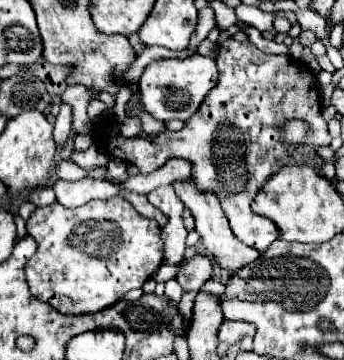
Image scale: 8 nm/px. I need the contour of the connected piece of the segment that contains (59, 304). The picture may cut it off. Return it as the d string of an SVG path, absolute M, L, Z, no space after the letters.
M123 197L89 201L77 209L67 209L61 203L37 207L27 221L27 231L37 241L37 253L25 265L29 289L37 299L49 303L63 315L97 313L115 305L127 291L143 287L163 263L163 243L159 239L157 221L141 217Z

